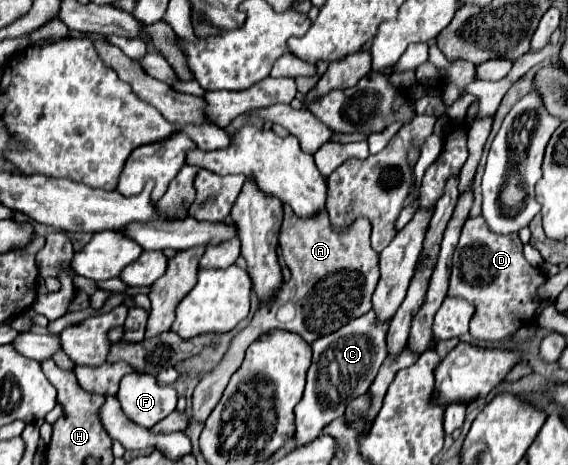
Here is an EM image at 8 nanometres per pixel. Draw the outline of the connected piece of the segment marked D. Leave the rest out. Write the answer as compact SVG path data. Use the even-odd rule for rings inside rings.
M470 217L460 233L460 241L454 249L450 271L450 297L462 297L474 305L474 317L470 321L470 335L480 341L502 341L512 337L520 327L534 319L538 309L538 287L546 275L542 269L532 267L522 255L522 241L518 233L496 235L484 223L484 217Z

